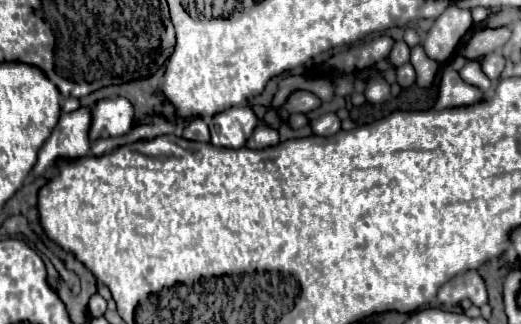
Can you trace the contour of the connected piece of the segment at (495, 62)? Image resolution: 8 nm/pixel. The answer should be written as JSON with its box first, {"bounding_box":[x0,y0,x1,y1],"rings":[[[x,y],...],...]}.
{"bounding_box":[481,52,505,82],"rings":[[[491,52],[489,56],[485,56],[485,58],[481,60],[481,68],[483,68],[483,72],[487,74],[487,78],[489,78],[491,82],[495,82],[495,80],[499,80],[499,74],[501,74],[503,68],[505,68],[505,58],[503,58],[499,52]]]}

